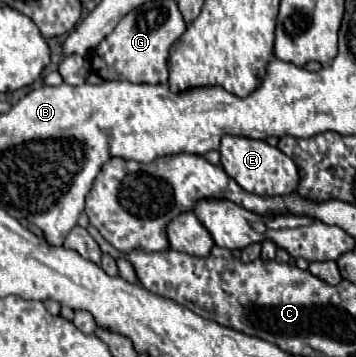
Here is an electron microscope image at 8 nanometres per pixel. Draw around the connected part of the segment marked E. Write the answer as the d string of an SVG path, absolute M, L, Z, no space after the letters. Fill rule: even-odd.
M223 136L221 138L221 166L225 172L247 192L259 196L287 196L297 190L299 172L295 162L285 156L279 148L269 146L265 140L253 140L243 136Z

